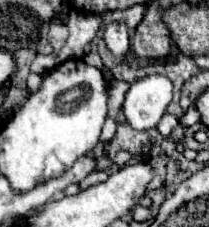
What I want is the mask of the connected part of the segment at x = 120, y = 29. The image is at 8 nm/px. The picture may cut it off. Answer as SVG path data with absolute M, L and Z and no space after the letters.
M112 22L112 24L108 24L108 28L104 32L104 42L106 42L108 50L116 58L124 58L130 52L128 26L124 22Z

